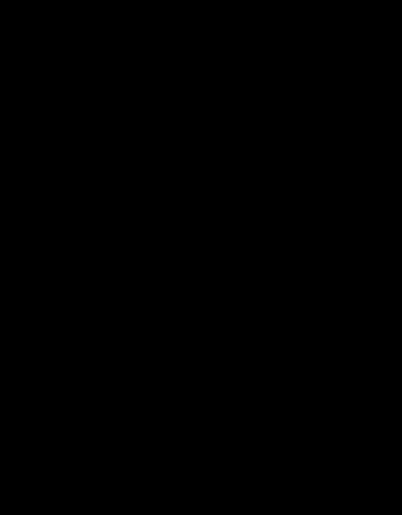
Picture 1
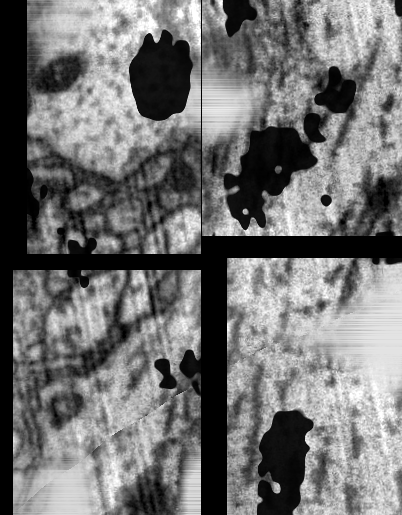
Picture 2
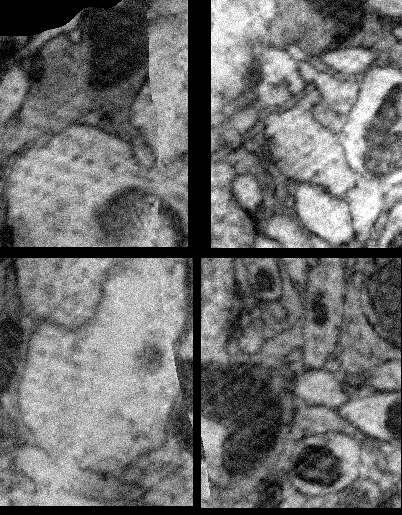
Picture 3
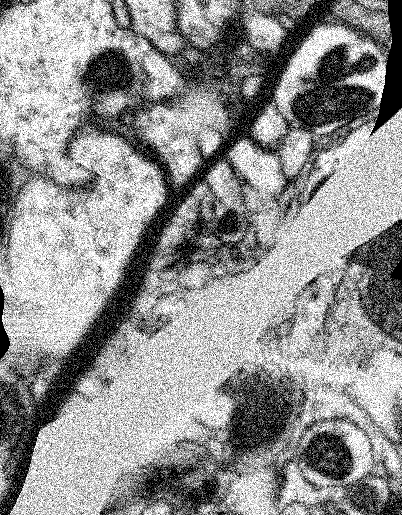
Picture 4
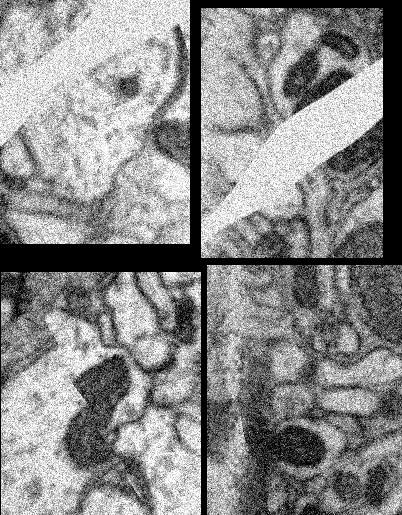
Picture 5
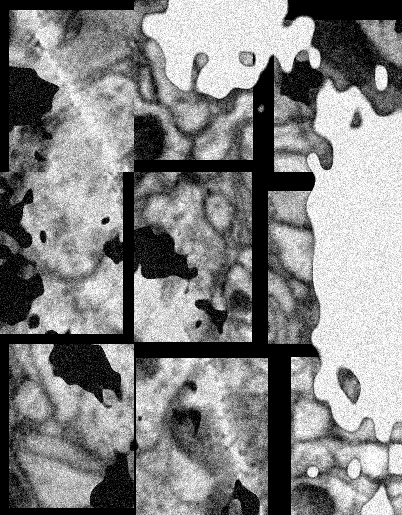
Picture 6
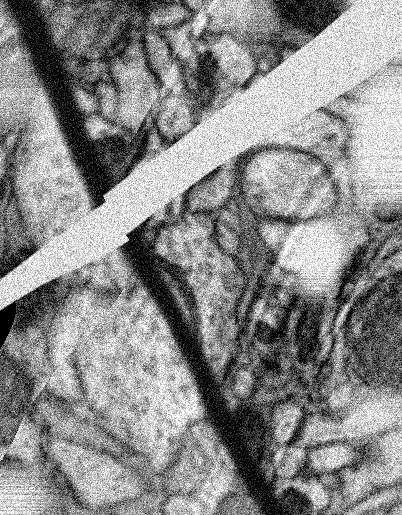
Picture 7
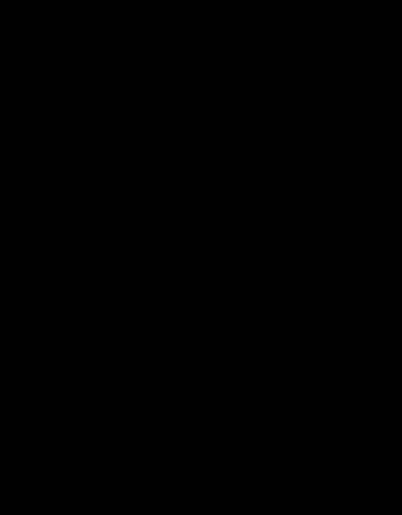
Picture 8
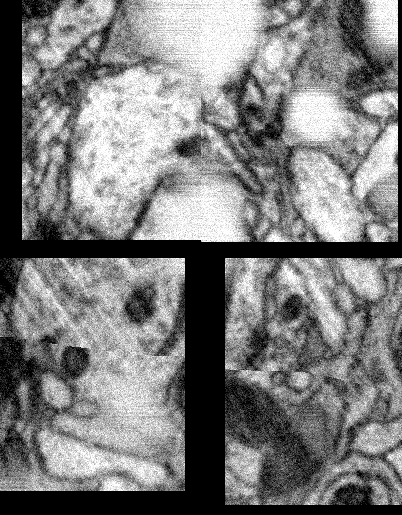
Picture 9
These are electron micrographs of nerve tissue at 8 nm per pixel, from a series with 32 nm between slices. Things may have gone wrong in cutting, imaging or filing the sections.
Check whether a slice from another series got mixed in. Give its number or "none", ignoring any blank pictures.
2

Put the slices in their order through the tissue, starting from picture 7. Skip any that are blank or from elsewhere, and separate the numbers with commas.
7, 5, 6, 3, 4, 9

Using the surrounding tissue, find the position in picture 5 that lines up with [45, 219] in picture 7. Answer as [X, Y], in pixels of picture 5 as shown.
[11, 506]

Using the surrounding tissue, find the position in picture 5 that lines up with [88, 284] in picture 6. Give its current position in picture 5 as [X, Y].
[56, 3]

